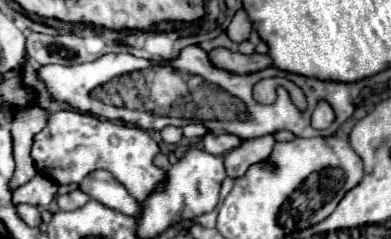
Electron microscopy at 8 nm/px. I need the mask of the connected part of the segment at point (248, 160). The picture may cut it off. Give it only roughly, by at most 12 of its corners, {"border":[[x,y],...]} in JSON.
{"border":[[272,135],[244,141],[224,155],[226,175],[242,177],[250,165],[268,159]]}

